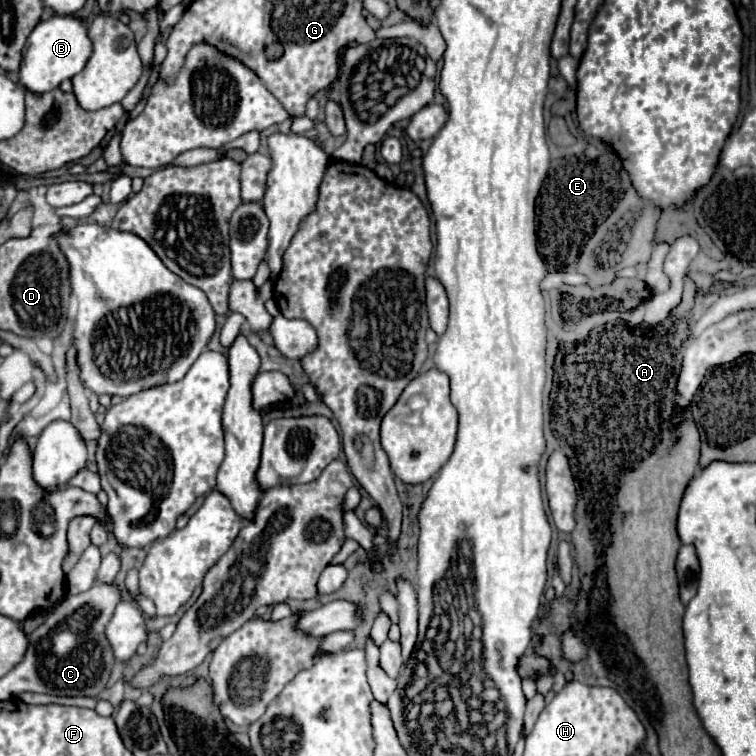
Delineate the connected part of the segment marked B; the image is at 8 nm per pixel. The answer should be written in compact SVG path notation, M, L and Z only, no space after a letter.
M53 15L41 21L33 29L27 41L29 41L29 49L19 69L19 81L21 85L25 85L25 89L33 93L51 91L59 87L65 79L71 79L73 75L77 75L85 67L93 51L93 43L87 35L87 23L73 15Z

